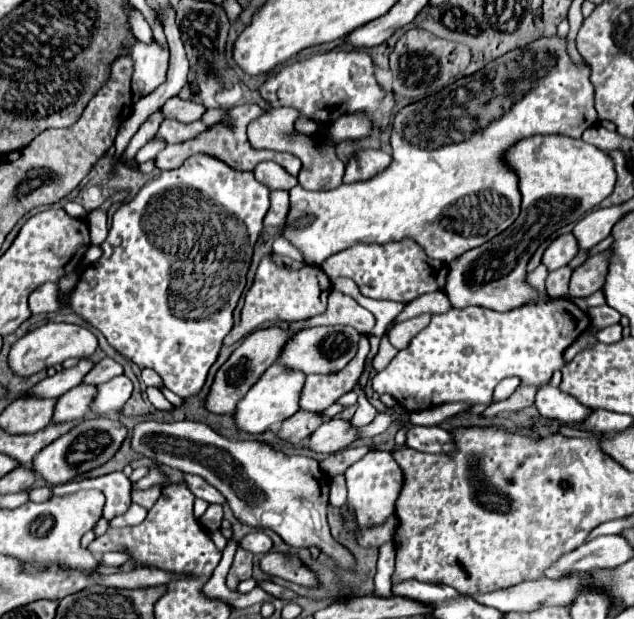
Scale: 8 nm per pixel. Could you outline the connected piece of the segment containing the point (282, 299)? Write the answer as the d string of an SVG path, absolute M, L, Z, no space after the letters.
M265 256L255 272L255 280L251 288L245 294L245 306L241 310L241 320L233 330L225 336L223 344L231 346L239 340L243 340L247 334L257 330L261 324L277 324L277 322L297 322L297 320L307 320L317 314L323 314L327 310L327 298L331 294L331 280L323 274L317 272L315 266L305 266L299 272L287 272L275 266L275 262Z

